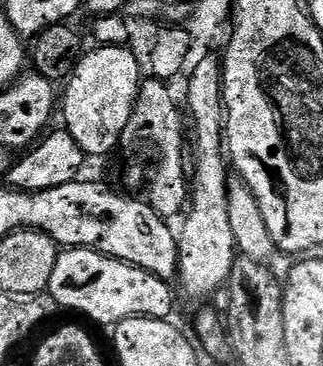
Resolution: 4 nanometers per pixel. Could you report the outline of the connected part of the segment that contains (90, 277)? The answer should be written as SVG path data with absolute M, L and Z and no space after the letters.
M67 248L60 253L57 265L53 268L49 293L64 311L76 310L111 328L126 318L170 319L175 298L167 286L170 285L156 274L150 274L116 258L106 258L96 250Z

